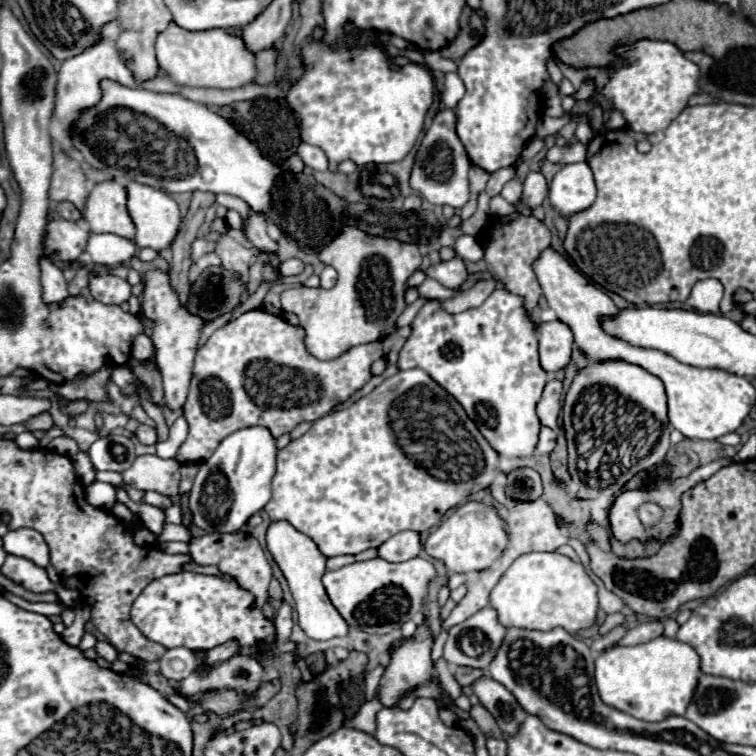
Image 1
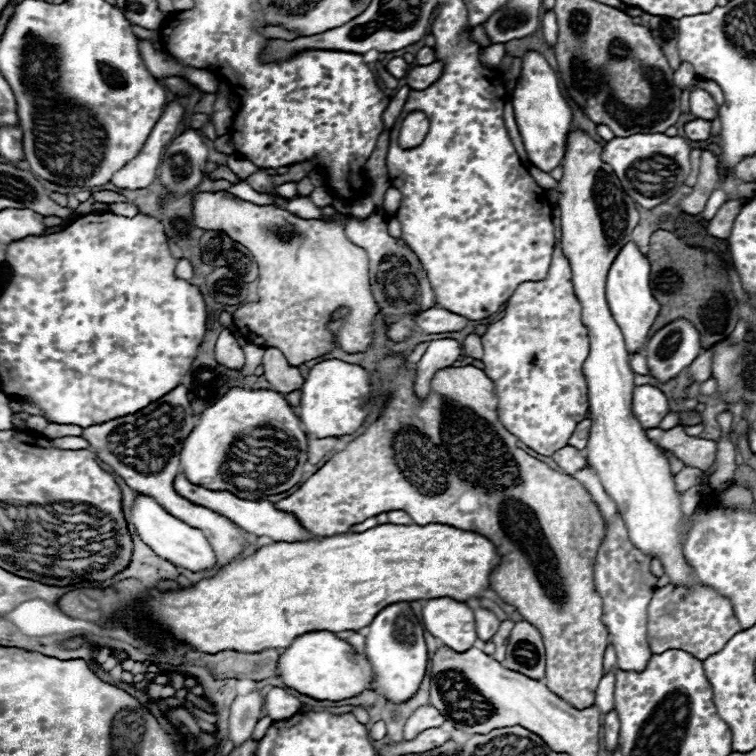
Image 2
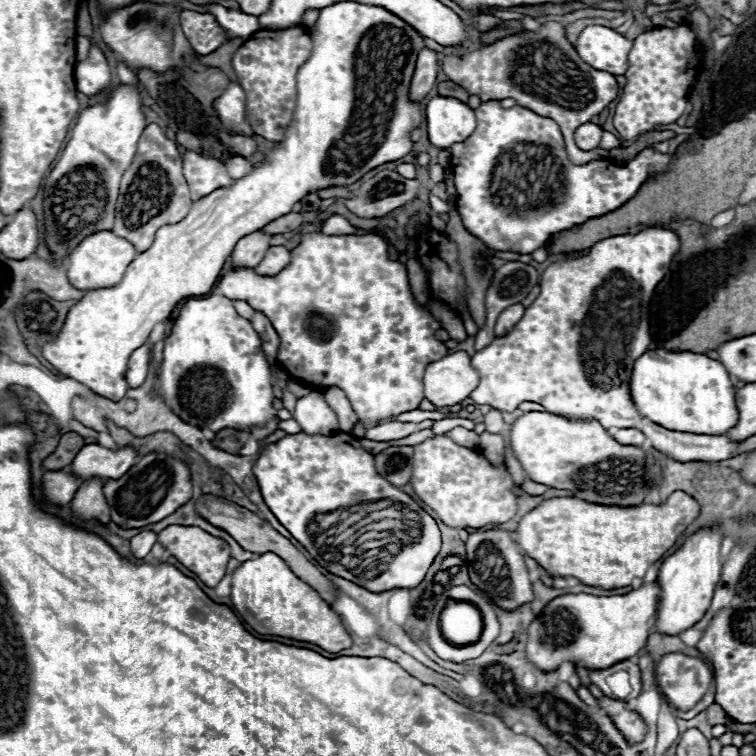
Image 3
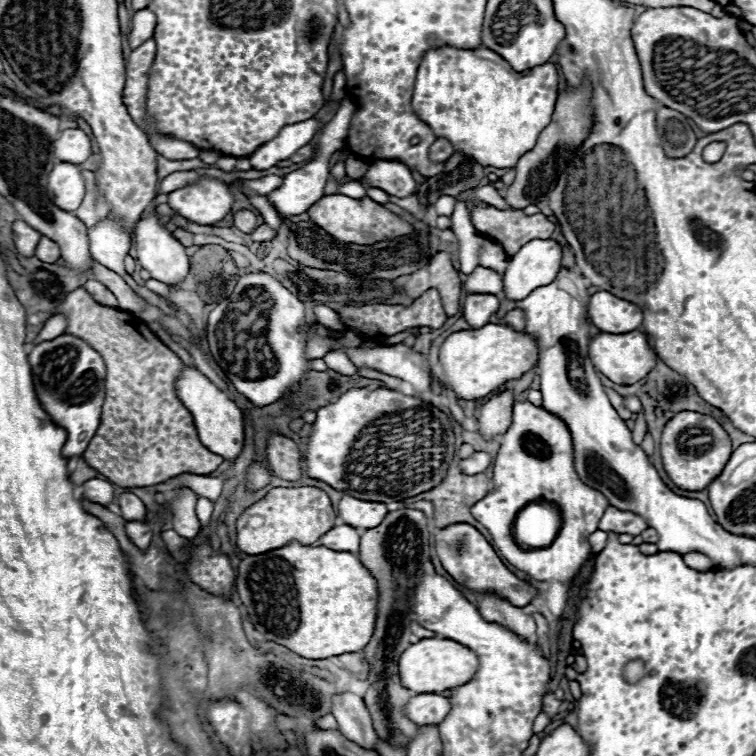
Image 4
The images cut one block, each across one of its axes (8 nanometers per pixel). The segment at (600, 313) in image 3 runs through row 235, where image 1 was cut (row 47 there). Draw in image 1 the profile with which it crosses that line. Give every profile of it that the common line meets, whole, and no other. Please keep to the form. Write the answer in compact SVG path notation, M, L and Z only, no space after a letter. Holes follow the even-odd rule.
M638 40L632 48L616 50L622 58L634 64L618 72L610 70L608 82L602 90L604 98L614 104L626 118L628 128L636 132L660 132L664 130L688 104L688 100L700 92L700 68L688 60L674 44L660 40Z

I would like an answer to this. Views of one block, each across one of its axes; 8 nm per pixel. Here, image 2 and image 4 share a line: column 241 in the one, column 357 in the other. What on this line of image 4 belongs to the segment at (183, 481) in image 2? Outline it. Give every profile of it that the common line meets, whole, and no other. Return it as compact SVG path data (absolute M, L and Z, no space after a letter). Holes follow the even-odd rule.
M342 492L342 498L338 502L338 516L342 518L342 522L360 530L374 528L376 524L380 524L380 520L384 520L386 514L388 514L386 504L358 500L348 492Z

